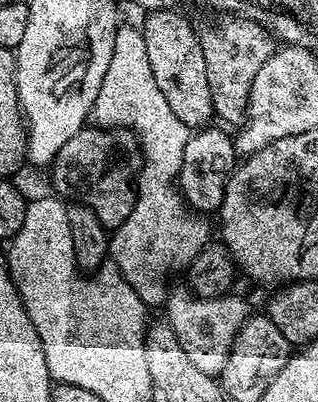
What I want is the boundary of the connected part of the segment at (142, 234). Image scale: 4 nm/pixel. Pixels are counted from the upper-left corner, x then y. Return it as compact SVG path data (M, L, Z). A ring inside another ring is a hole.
M121 24L114 35L114 55L106 67L106 79L98 87L91 120L101 129L130 129L138 135L142 164L138 174L138 192L134 211L110 237L110 261L134 287L145 306L163 306L170 292L168 272L175 265L187 266L209 244L208 225L203 216L189 209L180 196L178 178L182 155L190 129L174 115L150 69L149 56L141 30Z

